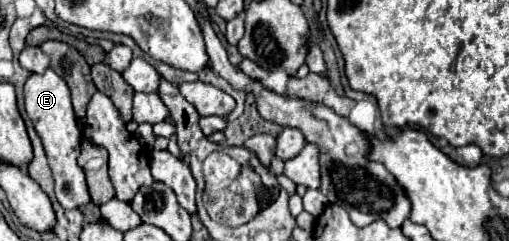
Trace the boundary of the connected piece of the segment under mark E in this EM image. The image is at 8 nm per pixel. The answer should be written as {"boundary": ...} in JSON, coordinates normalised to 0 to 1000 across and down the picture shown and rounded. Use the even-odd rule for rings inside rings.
{"boundary":[[[90,286],[86,303],[63,303],[47,353],[47,419],[51,419],[51,469],[67,510],[71,552],[83,577],[83,602],[90,618],[94,685],[106,726],[106,793],[110,826],[126,867],[149,867],[177,834],[165,710],[153,693],[149,660],[157,643],[157,527],[138,427],[138,369],[122,320],[114,320],[102,286]]]}

